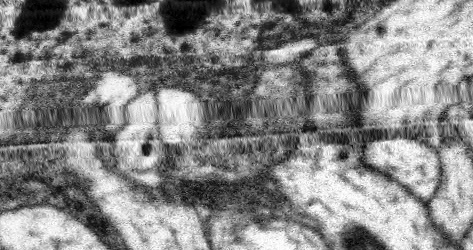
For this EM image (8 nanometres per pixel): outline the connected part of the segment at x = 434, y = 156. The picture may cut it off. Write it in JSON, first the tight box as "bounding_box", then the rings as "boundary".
{"bounding_box":[362,135,441,205],"boundary":[[[396,135],[368,141],[362,146],[362,150],[364,151],[363,163],[369,169],[386,173],[424,205],[435,196],[441,178],[441,164],[437,149],[415,141],[411,137]]]}

